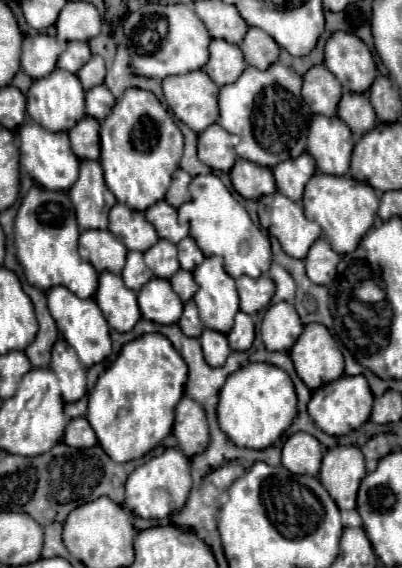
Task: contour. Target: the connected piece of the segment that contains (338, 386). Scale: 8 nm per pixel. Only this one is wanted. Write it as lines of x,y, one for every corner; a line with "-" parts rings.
342,375
336,381
330,381
322,385
320,389
312,391
312,399
308,403
308,413
314,419
314,423
328,435
346,435
360,425
364,425
370,417
374,395
370,393
368,381
364,375

